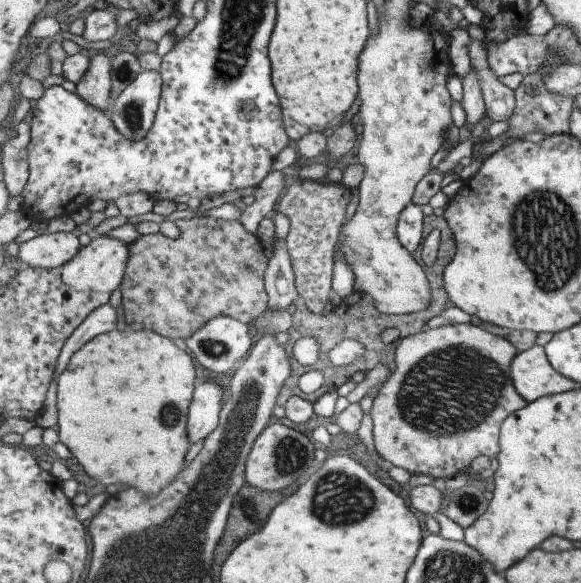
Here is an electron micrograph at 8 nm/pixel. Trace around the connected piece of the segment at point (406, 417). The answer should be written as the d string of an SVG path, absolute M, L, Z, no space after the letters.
M471 323L448 324L400 339L395 353L396 370L373 402L375 452L387 465L405 468L413 475L430 474L436 479L456 476L478 457L496 457L501 450L502 424L529 403L514 388L509 369L518 353L508 337L496 336Z

